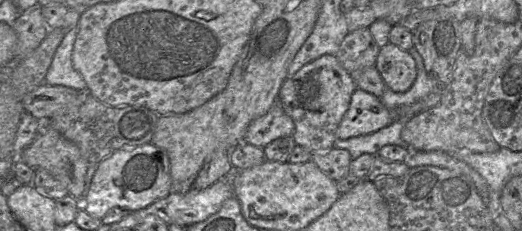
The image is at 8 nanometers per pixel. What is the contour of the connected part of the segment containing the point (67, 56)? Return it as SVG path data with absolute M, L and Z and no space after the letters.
M77 27L71 28L66 32L55 52L44 84L50 86L65 86L77 91L87 90L86 82L72 65L72 52L76 36Z

